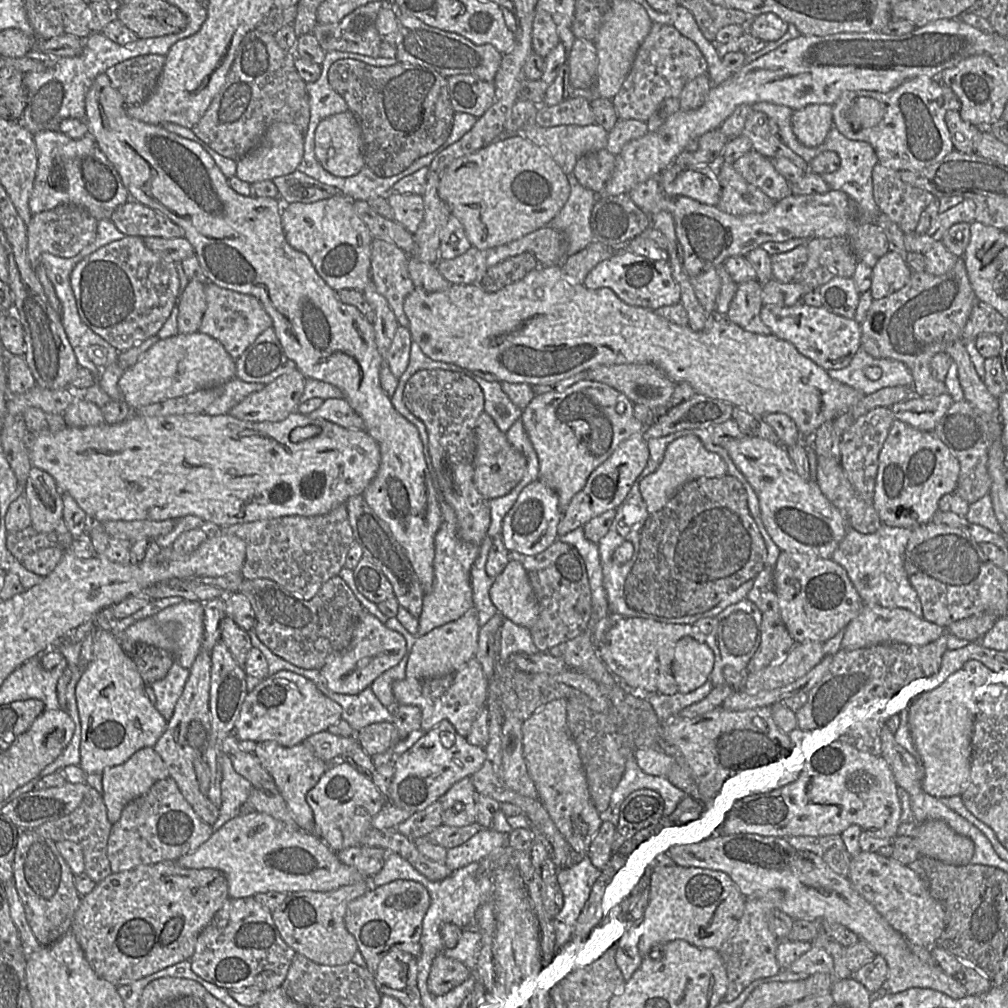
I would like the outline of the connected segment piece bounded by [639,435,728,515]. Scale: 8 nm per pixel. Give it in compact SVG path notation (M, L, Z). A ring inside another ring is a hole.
M686 435L667 446L660 465L640 481L639 490L647 511L652 515L664 508L684 484L701 478L715 478L727 474L727 464L718 454L708 451L698 437Z

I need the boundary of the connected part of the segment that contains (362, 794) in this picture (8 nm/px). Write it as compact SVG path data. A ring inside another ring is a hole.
M345 761L325 771L318 783L306 794L306 801L313 812L316 835L335 852L353 846L362 846L362 838L372 828L372 819L388 802L387 797L377 789L372 779L361 774Z

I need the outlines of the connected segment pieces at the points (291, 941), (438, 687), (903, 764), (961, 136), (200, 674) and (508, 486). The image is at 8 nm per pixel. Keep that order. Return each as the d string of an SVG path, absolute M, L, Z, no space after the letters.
M367 879L328 892L306 890L288 893L285 901L272 912L274 923L282 939L297 954L324 966L348 964L357 953L358 945L345 926L347 906L371 887L370 879Z
M476 658L471 659L456 672L438 678L419 681L397 680L393 683L393 694L399 705L417 706L422 712L421 730L425 733L441 721L449 721L461 736L466 737L478 713L485 708L489 681Z
M885 725L881 731L881 755L889 764L896 784L910 795L923 790L919 779L919 770L914 757L894 737L894 733Z
M943 85L943 93L947 104L947 113L946 113L946 123L950 132L951 140L954 146L954 150L962 153L974 153L976 152L976 147L980 142L983 134L983 130L987 128L978 128L964 120L960 117L960 107L961 103L954 92Z
M201 649L189 669L189 677L177 703L173 715L167 722L167 727L153 746L165 763L169 776L175 780L182 795L192 806L196 814L206 823L212 825L218 818L219 808L200 791L196 777L194 761L202 757L210 739L210 682L211 658L210 653Z
M485 411L476 420L475 441L473 480L477 490L487 499L507 495L520 483L526 472L525 456L509 443L506 433L499 429Z

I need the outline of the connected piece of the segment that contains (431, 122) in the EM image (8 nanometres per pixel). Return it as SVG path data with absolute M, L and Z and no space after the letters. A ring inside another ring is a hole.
M342 59L330 66L328 82L345 99L348 111L356 117L362 131L365 164L378 176L401 173L417 159L434 152L451 134L455 111L448 93L447 78L436 71L403 62L375 67L354 59Z

